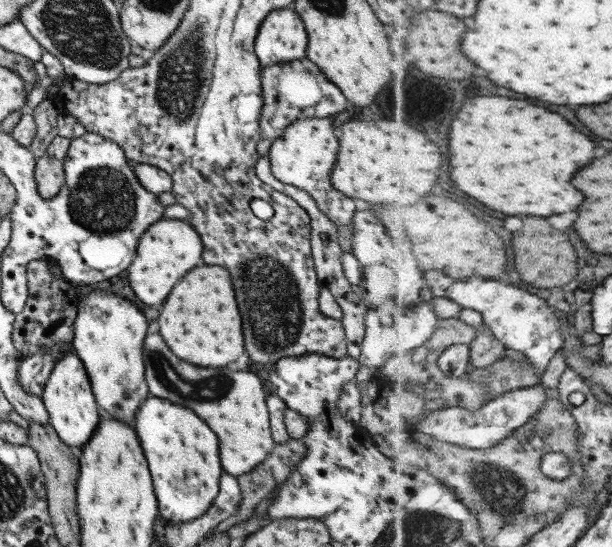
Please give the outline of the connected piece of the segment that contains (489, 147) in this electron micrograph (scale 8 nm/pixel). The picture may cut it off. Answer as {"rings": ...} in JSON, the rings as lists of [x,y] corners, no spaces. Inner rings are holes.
{"rings":[[[480,96],[472,98],[472,102],[468,100],[452,124],[450,150],[452,178],[458,188],[478,198],[492,210],[510,216],[552,216],[578,210],[586,196],[572,184],[572,178],[582,170],[582,166],[592,164],[596,158],[596,142],[576,130],[576,126],[572,126],[562,114],[548,112],[546,108],[534,106],[526,100],[514,100],[508,96]]]}

